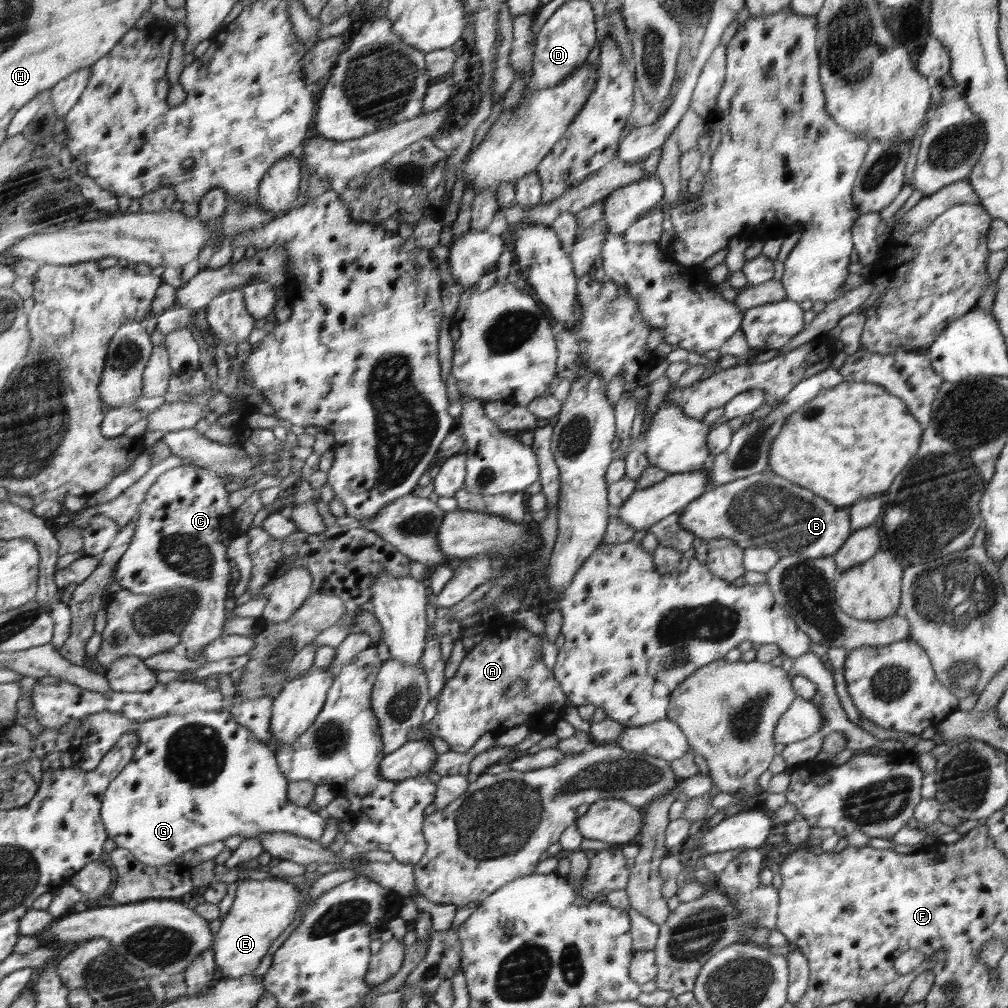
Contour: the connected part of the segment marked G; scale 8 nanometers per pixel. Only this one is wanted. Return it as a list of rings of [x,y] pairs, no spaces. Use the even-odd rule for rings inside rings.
[[[200,709],[183,715],[164,715],[153,718],[152,720],[146,720],[146,722],[128,718],[128,716],[121,712],[104,711],[96,713],[95,715],[89,715],[75,730],[73,741],[68,751],[72,756],[74,765],[87,771],[96,770],[96,768],[100,766],[100,763],[103,762],[104,757],[120,742],[120,739],[124,738],[124,735],[128,734],[130,731],[136,731],[138,736],[142,738],[142,744],[140,744],[138,750],[136,750],[134,760],[120,773],[120,776],[107,790],[103,802],[103,819],[104,823],[107,824],[110,838],[116,842],[117,846],[132,850],[140,861],[158,867],[160,865],[174,863],[174,860],[176,860],[178,856],[184,856],[188,854],[188,852],[196,850],[198,846],[226,841],[234,835],[244,835],[244,838],[250,839],[258,838],[258,835],[264,833],[286,831],[318,841],[322,834],[324,834],[326,821],[323,818],[323,814],[315,808],[300,807],[292,803],[290,797],[287,795],[290,781],[287,779],[286,774],[279,768],[278,757],[275,755],[272,748],[264,744],[251,729],[244,727],[244,725],[241,725],[236,720],[233,710],[228,712],[228,710],[205,711]]]

